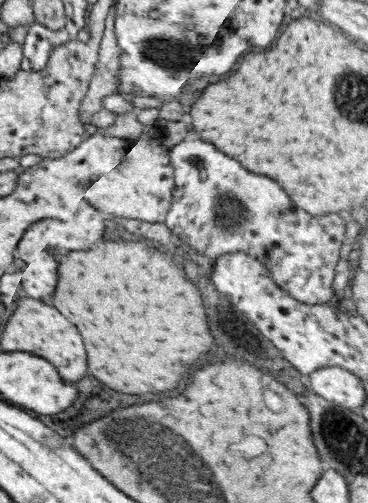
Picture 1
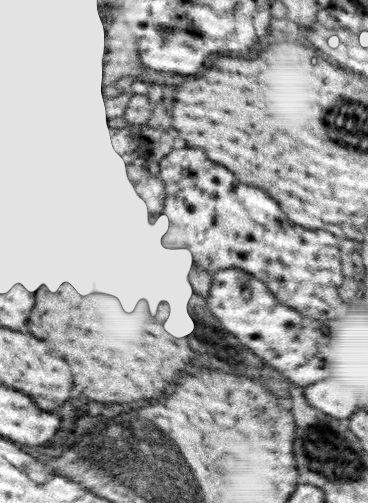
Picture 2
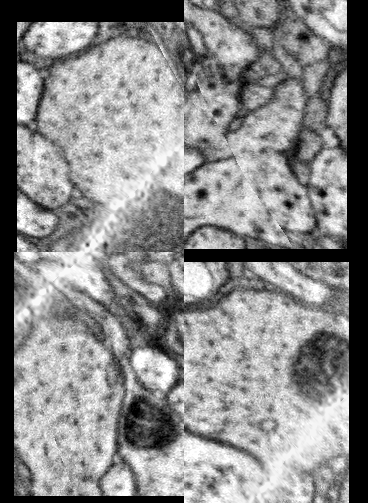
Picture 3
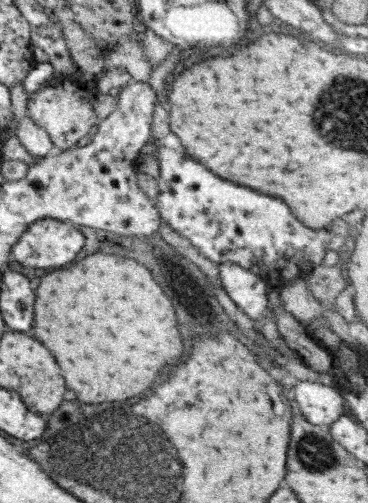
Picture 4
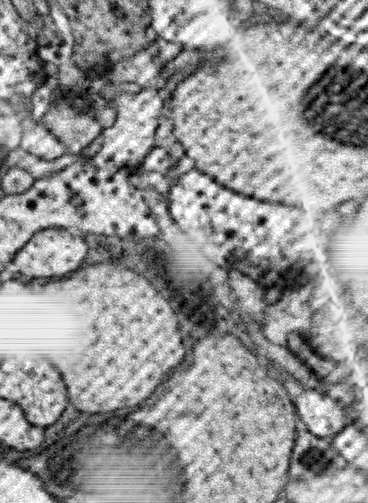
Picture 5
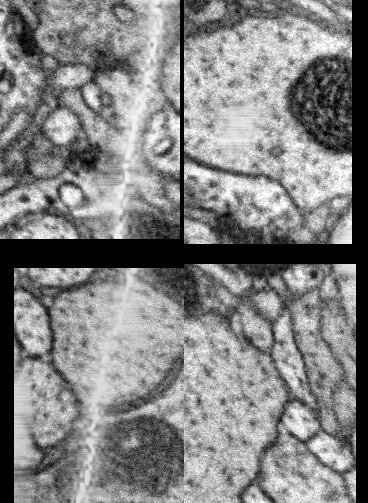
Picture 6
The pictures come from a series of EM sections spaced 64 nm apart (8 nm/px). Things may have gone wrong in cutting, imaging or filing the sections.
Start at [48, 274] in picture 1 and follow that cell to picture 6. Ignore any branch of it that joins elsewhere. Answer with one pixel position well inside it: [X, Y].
[29, 317]

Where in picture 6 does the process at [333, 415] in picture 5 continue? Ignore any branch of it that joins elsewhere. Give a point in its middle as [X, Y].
[299, 421]

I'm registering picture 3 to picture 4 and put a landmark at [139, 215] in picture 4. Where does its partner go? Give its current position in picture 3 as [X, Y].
[292, 206]

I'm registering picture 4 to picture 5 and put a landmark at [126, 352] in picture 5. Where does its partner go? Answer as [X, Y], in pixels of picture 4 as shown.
[121, 343]

